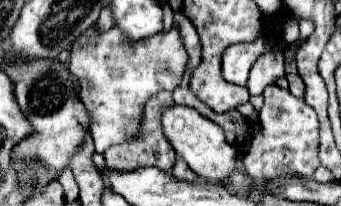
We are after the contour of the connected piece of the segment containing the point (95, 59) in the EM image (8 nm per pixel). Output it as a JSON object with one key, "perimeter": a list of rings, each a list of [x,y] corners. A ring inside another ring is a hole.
{"perimeter":[[[179,24],[161,38],[145,38],[139,42],[127,42],[121,30],[87,30],[77,42],[69,58],[69,70],[79,80],[81,98],[93,116],[91,134],[95,150],[105,152],[115,144],[127,142],[127,138],[139,136],[139,118],[143,118],[143,102],[155,94],[155,90],[175,90],[181,84],[187,52],[179,32]]]}

